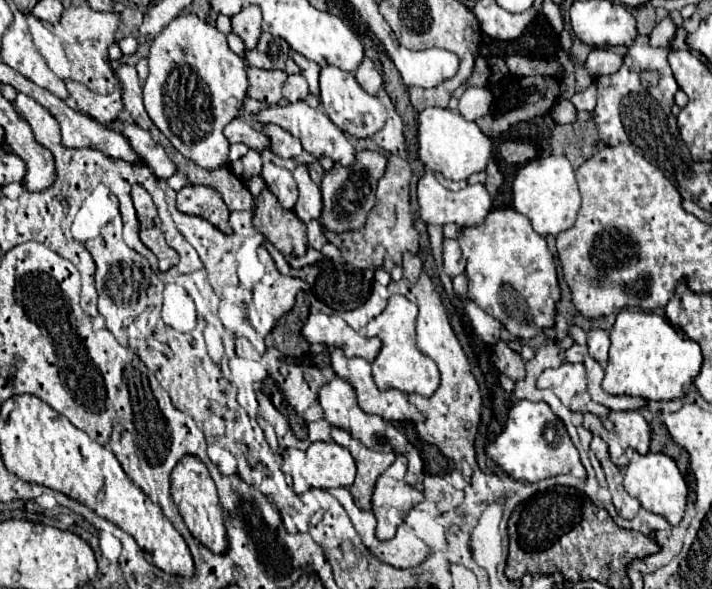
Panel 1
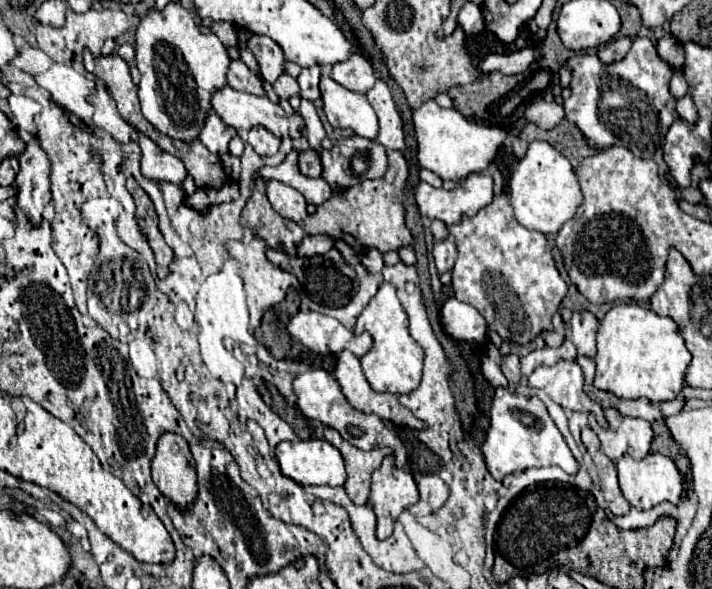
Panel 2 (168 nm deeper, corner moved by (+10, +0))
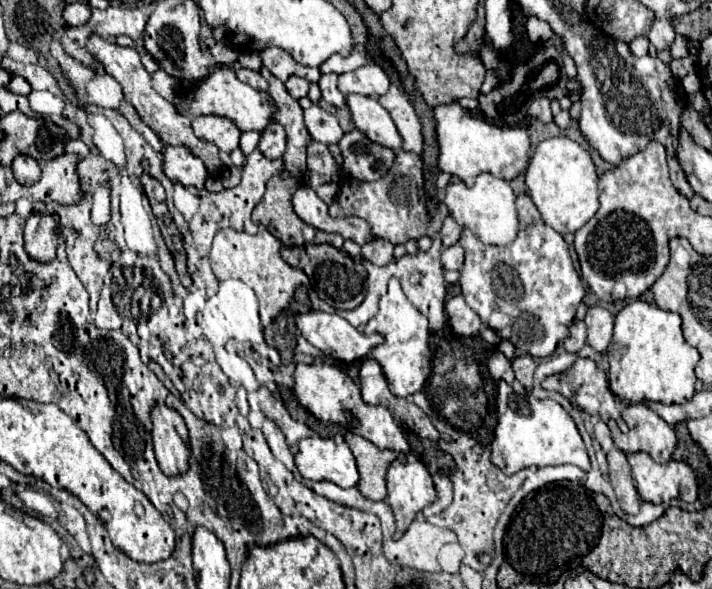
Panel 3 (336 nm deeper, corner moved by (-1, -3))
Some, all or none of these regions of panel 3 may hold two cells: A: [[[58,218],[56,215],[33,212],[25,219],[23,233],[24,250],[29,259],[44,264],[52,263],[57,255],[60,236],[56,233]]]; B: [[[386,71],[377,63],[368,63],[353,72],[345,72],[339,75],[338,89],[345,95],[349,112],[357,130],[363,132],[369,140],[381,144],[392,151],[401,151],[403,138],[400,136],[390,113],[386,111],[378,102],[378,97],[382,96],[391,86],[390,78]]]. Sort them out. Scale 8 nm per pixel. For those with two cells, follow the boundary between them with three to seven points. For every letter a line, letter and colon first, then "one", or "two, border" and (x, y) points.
A: one
B: two, border (345, 95), (352, 92), (362, 93), (376, 99)

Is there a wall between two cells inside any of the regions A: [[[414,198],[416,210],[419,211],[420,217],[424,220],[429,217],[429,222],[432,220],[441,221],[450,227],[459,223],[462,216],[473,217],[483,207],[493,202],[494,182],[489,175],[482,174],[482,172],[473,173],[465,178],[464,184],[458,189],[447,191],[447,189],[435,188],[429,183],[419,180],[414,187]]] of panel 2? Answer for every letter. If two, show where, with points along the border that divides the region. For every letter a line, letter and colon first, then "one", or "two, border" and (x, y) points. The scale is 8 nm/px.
A: one

